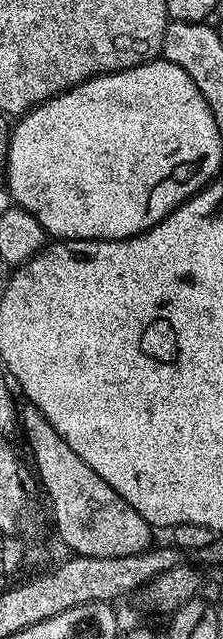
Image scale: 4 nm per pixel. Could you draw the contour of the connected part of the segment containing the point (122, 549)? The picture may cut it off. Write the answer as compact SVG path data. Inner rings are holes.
M27 403L24 406L18 414L17 425L21 433L23 429L23 437L27 440L27 449L31 452L32 463L35 464L34 472L37 474L38 484L39 481L43 484L43 489L51 500L49 517L50 520L51 517L55 520L55 533L71 548L70 552L81 557L113 559L137 555L152 548L153 526L141 519L141 515L137 515L137 511L133 511L133 507L129 507L129 503L125 503L125 499L121 499L121 495L117 495L117 491L113 491L113 487L109 487L109 483L105 483L105 479L101 479L101 475L97 475L97 471L93 471L93 467L89 467L89 463L85 463L85 459L81 459L81 455L77 455L73 447L69 447L69 443L65 443L65 439L61 439L61 435L57 435L53 423L49 423L49 419L45 419L45 415L41 415L35 405Z

